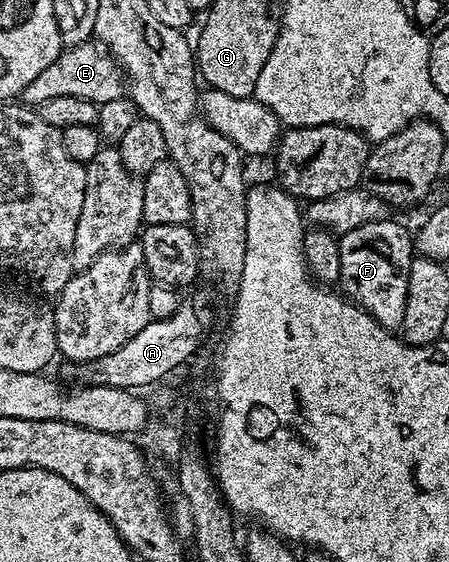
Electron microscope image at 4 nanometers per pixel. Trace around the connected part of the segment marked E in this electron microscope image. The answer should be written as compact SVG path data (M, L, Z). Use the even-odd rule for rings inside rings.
M89 42L60 51L58 58L54 58L54 62L50 62L50 66L46 66L46 70L42 70L42 74L38 74L30 86L26 86L22 100L25 105L39 106L42 102L50 102L50 98L86 98L86 102L99 106L114 102L114 98L125 95L125 92L126 77L115 56L107 47Z

